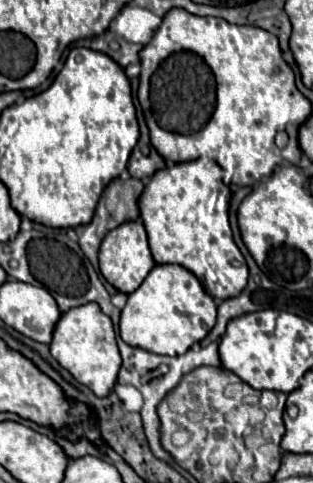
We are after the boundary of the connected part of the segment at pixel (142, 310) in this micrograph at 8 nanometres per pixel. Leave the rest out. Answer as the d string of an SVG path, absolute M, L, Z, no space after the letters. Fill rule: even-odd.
M155 265L121 311L121 339L157 355L183 355L215 325L217 305L197 277L181 265Z

